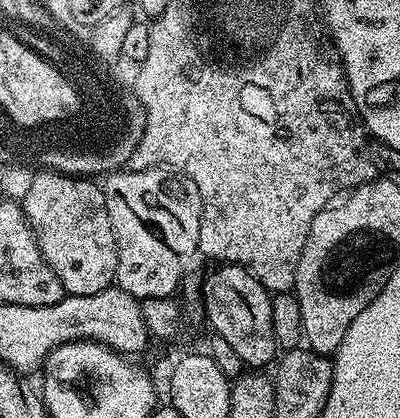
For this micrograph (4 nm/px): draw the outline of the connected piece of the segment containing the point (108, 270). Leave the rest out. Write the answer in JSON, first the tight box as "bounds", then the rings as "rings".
{"bounds":[23,170,117,295],"rings":[[[45,170],[30,182],[23,207],[43,258],[68,295],[99,294],[114,283],[117,243],[107,214],[105,193],[97,184],[79,181],[73,174]]]}

